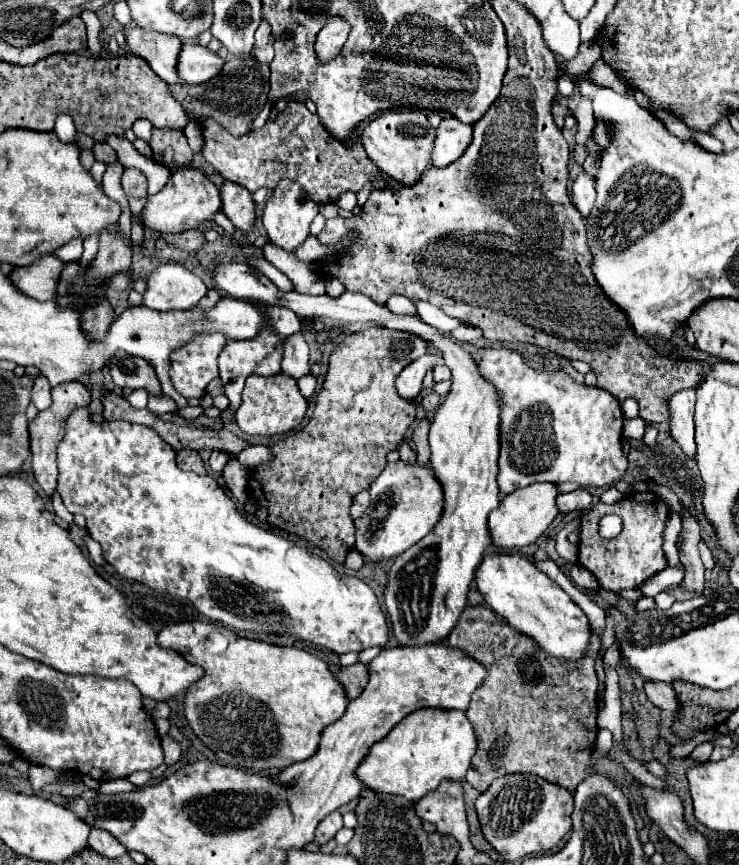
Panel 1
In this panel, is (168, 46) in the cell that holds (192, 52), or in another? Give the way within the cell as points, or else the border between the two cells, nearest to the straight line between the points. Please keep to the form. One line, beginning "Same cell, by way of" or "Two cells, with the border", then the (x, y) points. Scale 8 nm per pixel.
Two cells, with the border (183, 41), (180, 59), (177, 63), (177, 69), (179, 70), (179, 75), (182, 78), (185, 78), (187, 84)

